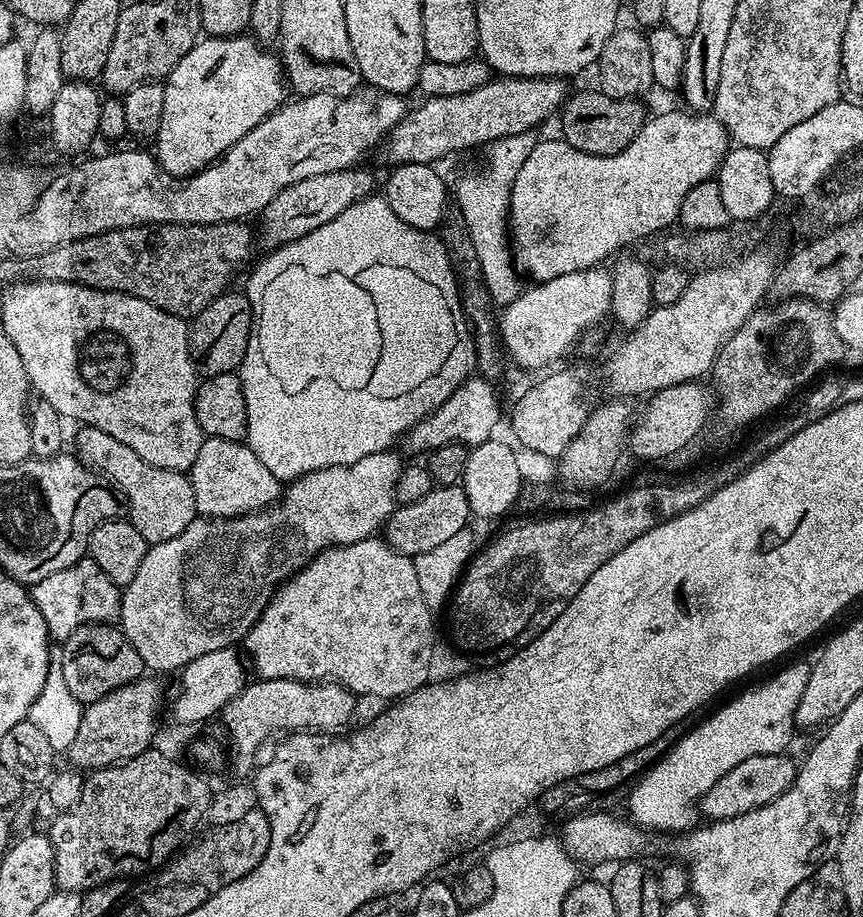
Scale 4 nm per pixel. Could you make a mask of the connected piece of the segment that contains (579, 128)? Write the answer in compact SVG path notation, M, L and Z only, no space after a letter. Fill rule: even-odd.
M595 90L595 92L573 91L565 100L558 116L560 128L564 131L561 132L562 138L570 146L574 146L586 154L595 156L618 154L622 150L626 150L626 146L630 146L630 142L634 142L638 130L642 130L646 113L644 113L643 106L639 104L640 102L636 98L624 100L608 97L601 90Z

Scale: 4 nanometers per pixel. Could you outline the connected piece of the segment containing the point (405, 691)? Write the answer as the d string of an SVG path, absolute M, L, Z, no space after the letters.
M369 538L362 542L353 544L337 544L335 548L327 548L325 552L319 552L316 557L300 569L291 580L285 580L277 588L272 596L271 602L262 610L258 622L249 630L242 641L243 651L248 651L247 659L250 661L250 668L259 679L262 680L302 680L305 682L331 682L341 684L342 687L350 689L357 697L366 694L378 694L391 702L400 699L401 696L408 696L414 690L424 687L429 683L428 671L432 668L432 655L436 652L436 628L432 625L433 609L426 604L422 596L421 587L418 586L418 577L415 573L413 557L404 556L396 551L380 538Z

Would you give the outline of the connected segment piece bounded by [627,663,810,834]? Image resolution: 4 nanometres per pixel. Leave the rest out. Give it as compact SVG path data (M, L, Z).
M807 663L792 664L777 676L770 677L765 684L722 705L697 728L689 727L684 736L635 781L636 789L628 800L627 815L639 827L653 833L684 834L697 827L698 801L714 782L718 782L718 778L722 778L722 774L738 766L738 762L746 762L746 758L780 754L787 749L784 747L794 733L798 702L809 671Z

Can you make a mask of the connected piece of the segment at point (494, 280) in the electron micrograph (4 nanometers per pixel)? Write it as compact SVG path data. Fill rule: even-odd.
M523 132L514 134L510 138L496 140L487 145L483 153L488 165L473 176L462 177L460 185L454 188L455 195L456 192L460 195L458 207L464 213L464 221L474 242L474 250L478 250L478 262L482 262L484 281L492 292L493 301L500 306L510 303L518 295L518 287L516 288L518 273L510 247L508 207L514 178L518 170L522 170L522 162L526 162L530 150L534 150L536 143L538 143L537 137L532 132Z

